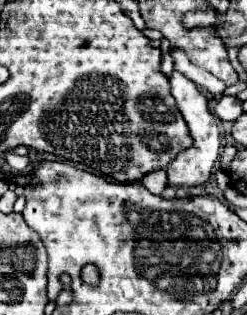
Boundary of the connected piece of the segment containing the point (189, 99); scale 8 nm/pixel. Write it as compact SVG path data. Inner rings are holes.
M171 72L169 74L169 84L171 84L171 94L173 98L177 100L177 108L179 112L183 114L189 130L191 130L191 136L195 140L195 144L187 150L181 150L175 160L169 164L167 168L167 174L169 174L169 184L171 186L201 186L209 180L211 176L211 170L219 158L219 144L221 144L221 138L219 138L219 128L217 128L217 120L215 116L209 112L209 100L199 92L199 88L189 80L185 78L181 72Z

